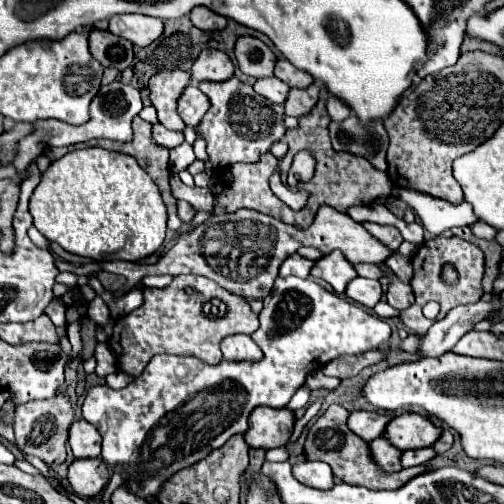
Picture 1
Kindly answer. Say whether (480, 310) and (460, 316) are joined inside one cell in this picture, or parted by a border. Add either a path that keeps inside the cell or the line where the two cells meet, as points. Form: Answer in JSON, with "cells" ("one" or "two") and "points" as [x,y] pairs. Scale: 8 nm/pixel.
{"cells":"one","points":[[470,314]]}

